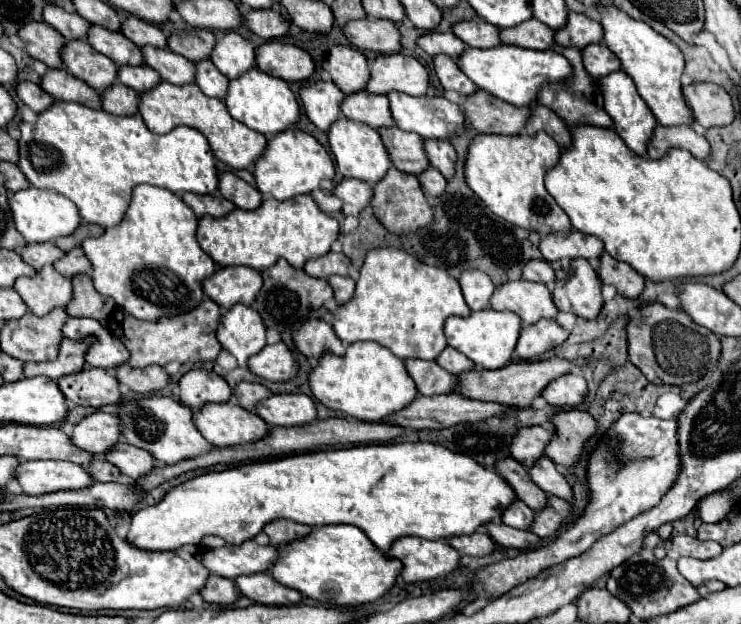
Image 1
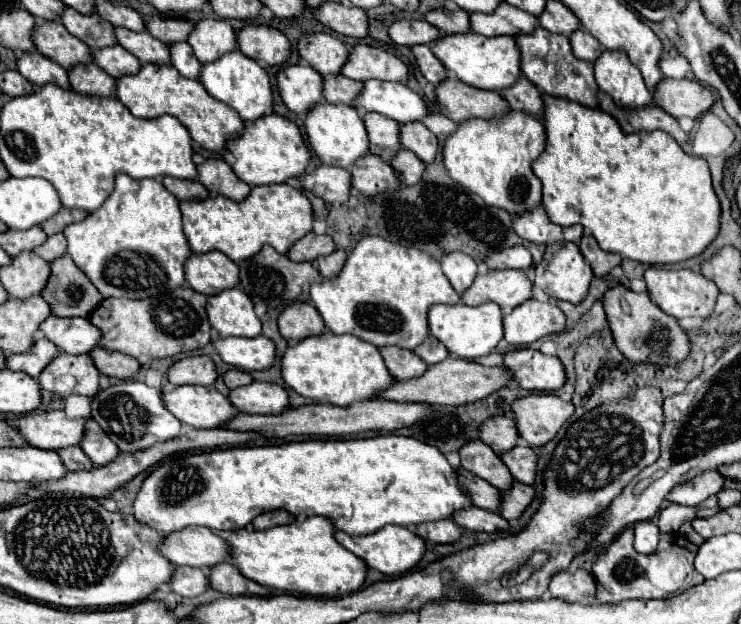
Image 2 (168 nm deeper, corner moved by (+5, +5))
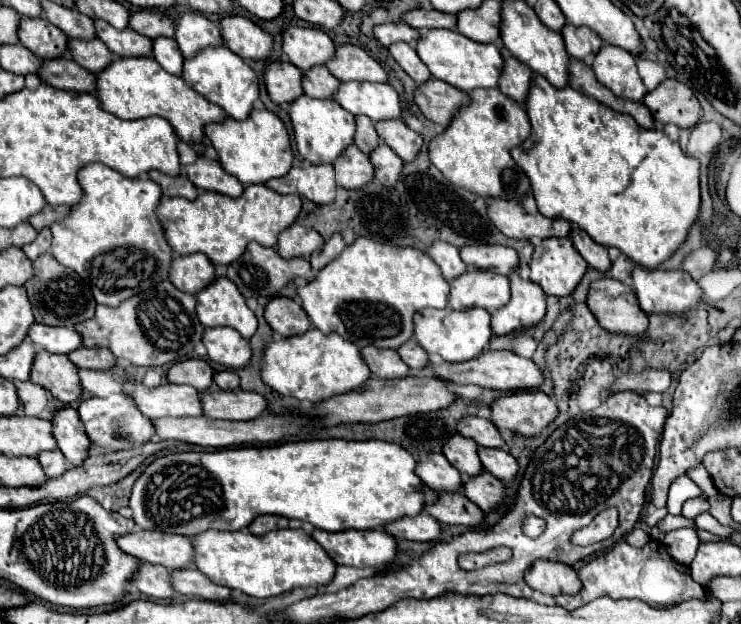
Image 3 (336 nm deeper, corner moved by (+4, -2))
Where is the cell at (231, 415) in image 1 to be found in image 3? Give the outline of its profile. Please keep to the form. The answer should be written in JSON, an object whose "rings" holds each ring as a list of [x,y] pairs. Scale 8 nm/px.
{"rings":[[[137,384],[133,390],[127,390],[127,394],[137,402],[139,410],[155,418],[183,418],[183,416],[203,416],[201,406],[201,392],[197,392],[191,386],[177,386],[177,384],[163,384],[159,388],[143,388]]]}

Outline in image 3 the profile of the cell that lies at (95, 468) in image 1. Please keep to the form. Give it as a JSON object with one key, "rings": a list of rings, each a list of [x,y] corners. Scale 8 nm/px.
{"rings":[[[51,450],[51,452],[41,452],[39,456],[39,462],[47,474],[47,478],[57,478],[57,476],[63,476],[63,472],[69,470],[67,466],[67,460],[63,456],[63,452],[59,450]]]}

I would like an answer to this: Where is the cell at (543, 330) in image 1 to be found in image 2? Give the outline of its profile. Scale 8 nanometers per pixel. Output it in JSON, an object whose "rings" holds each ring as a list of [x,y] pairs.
{"rings":[[[528,299],[502,317],[504,339],[514,347],[530,345],[550,333],[560,333],[566,321],[554,303],[540,303],[538,299]]]}

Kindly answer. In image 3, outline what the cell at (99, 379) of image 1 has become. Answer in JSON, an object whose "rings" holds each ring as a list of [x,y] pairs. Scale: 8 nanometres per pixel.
{"rings":[[[39,350],[33,362],[31,382],[47,388],[63,404],[71,404],[83,394],[79,368],[71,364],[65,354],[51,354],[47,350]]]}

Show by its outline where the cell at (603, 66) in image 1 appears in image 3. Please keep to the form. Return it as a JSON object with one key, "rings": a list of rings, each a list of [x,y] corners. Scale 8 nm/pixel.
{"rings":[[[567,24],[563,30],[561,30],[561,36],[565,40],[565,48],[567,52],[577,58],[577,60],[591,60],[599,48],[603,46],[601,38],[589,30],[589,28],[577,28],[573,24]]]}

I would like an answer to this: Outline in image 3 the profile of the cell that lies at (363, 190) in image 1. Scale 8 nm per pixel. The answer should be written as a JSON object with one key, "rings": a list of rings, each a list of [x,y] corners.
{"rings":[[[331,164],[307,166],[307,168],[291,168],[291,172],[283,178],[273,178],[267,182],[279,194],[299,194],[315,204],[331,204],[335,200],[337,184]]]}

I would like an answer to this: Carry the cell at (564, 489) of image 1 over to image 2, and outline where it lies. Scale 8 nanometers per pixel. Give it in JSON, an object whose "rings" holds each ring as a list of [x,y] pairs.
{"rings":[[[512,447],[510,451],[500,453],[500,459],[510,469],[510,473],[516,481],[522,481],[522,483],[528,483],[528,485],[534,483],[536,455],[530,447]]]}

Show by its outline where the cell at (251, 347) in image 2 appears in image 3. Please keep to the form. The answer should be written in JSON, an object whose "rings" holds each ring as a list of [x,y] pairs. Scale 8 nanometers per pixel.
{"rings":[[[207,328],[203,344],[213,362],[225,368],[243,368],[251,362],[251,344],[231,328]]]}

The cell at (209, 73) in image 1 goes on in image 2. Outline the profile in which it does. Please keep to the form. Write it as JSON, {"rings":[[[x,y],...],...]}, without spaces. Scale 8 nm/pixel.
{"rings":[[[182,41],[182,43],[172,43],[168,49],[170,49],[170,63],[172,63],[172,67],[176,67],[182,77],[198,79],[202,63],[194,57],[190,45]]]}

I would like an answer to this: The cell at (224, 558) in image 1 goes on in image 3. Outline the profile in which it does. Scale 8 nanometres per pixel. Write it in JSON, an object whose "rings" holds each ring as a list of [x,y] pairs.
{"rings":[[[137,530],[117,538],[117,544],[123,552],[149,564],[161,564],[169,570],[183,570],[193,566],[191,560],[195,558],[193,540],[179,534]]]}

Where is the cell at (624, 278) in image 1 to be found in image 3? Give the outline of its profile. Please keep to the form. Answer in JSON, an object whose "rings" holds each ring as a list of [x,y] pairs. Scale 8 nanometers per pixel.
{"rings":[[[573,228],[573,230],[571,230],[571,240],[573,240],[577,252],[587,260],[589,266],[593,266],[595,270],[599,270],[599,272],[603,272],[603,274],[611,268],[611,258],[609,258],[607,248],[595,244],[595,242],[587,236],[587,232],[583,232],[583,230],[579,230],[579,228]]]}

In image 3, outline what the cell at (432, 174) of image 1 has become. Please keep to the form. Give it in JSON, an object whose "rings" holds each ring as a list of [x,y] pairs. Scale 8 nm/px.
{"rings":[[[381,144],[375,152],[369,154],[373,166],[375,166],[375,178],[385,184],[385,186],[395,186],[399,182],[399,170],[403,168],[403,160],[399,160],[399,156],[395,156],[395,152],[391,148],[387,148],[387,144]]]}

